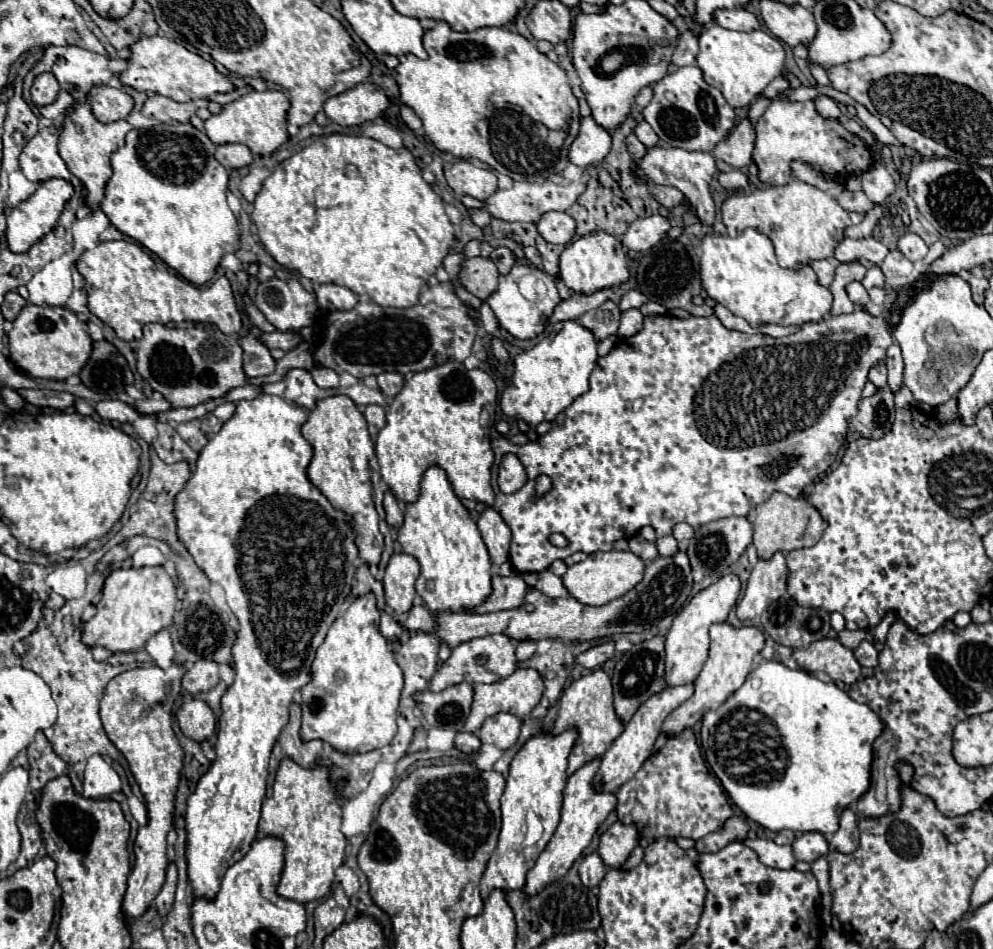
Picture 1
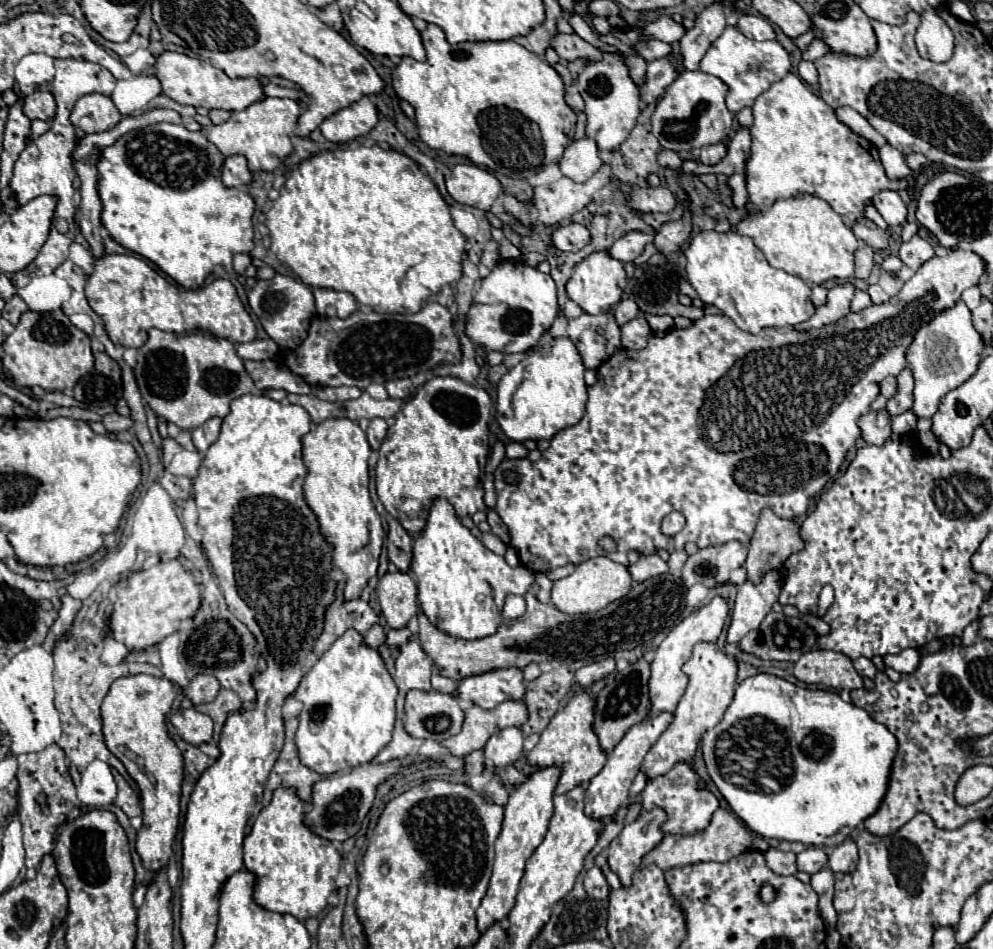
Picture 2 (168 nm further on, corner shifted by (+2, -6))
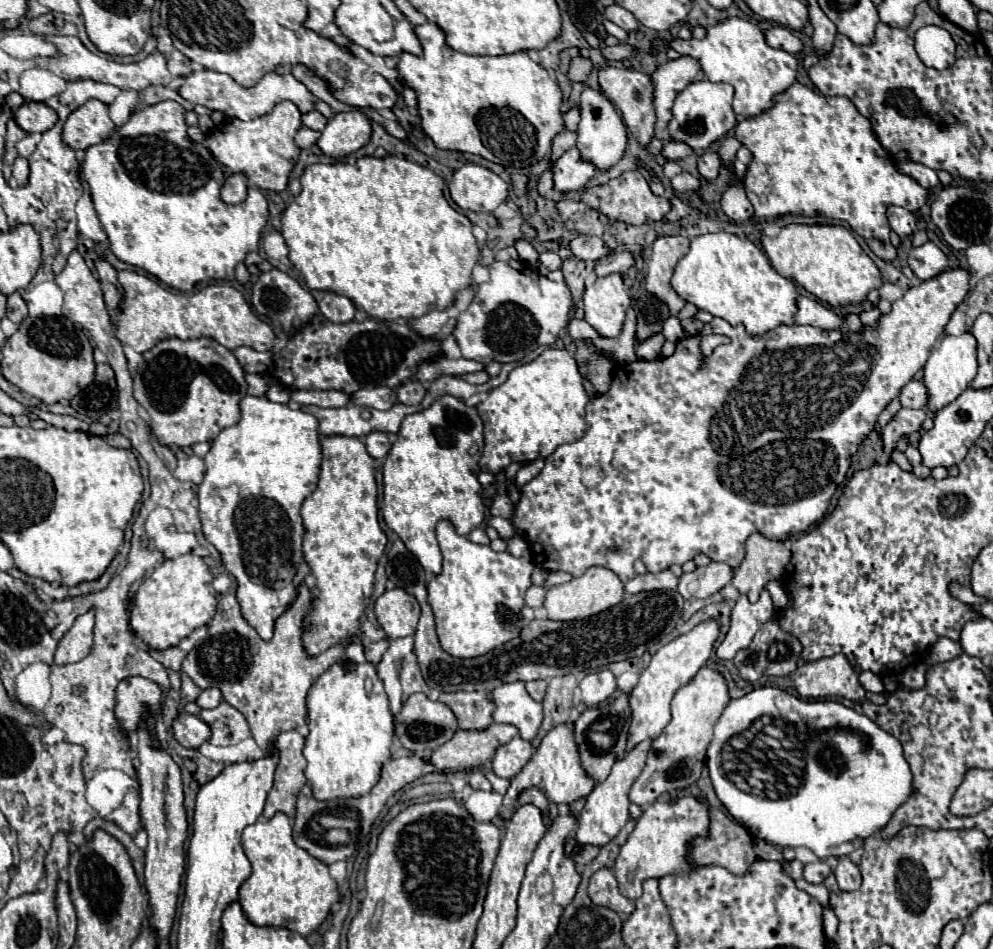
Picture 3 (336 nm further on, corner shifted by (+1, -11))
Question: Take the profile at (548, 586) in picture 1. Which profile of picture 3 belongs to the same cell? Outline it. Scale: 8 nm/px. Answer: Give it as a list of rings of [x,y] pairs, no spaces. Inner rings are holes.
[[[531,586],[525,594],[525,604],[531,608],[541,608],[543,600],[545,600],[545,588],[539,588],[539,586]]]

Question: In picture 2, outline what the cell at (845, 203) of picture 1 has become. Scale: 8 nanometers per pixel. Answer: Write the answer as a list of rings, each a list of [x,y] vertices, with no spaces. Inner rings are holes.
[[[862,217],[862,219],[856,219],[854,225],[852,225],[852,231],[854,235],[864,241],[866,245],[870,247],[876,247],[876,249],[886,249],[888,247],[888,237],[886,233],[876,225],[872,223],[868,217]]]

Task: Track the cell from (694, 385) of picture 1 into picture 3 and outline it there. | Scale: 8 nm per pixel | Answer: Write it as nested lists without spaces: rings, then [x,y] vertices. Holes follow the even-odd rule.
[[[947,270],[939,274],[937,278],[925,280],[919,286],[913,286],[907,290],[907,294],[893,302],[893,310],[885,316],[881,316],[877,328],[865,326],[865,332],[841,332],[841,330],[821,330],[815,326],[779,326],[763,336],[747,336],[743,324],[731,326],[723,318],[713,318],[709,324],[705,324],[703,334],[721,332],[731,342],[721,344],[713,350],[709,358],[703,358],[699,342],[701,334],[687,336],[677,342],[677,350],[669,358],[657,358],[657,360],[635,360],[631,364],[621,364],[613,370],[613,382],[607,394],[595,396],[587,404],[587,432],[583,438],[561,444],[557,450],[545,460],[543,470],[523,486],[521,500],[515,506],[515,518],[511,520],[517,530],[523,532],[527,538],[535,564],[553,572],[563,570],[573,576],[581,576],[591,566],[603,566],[613,570],[621,582],[627,582],[633,578],[633,562],[637,558],[643,560],[649,572],[657,574],[667,570],[671,564],[683,566],[687,560],[693,560],[695,554],[707,554],[715,562],[725,562],[733,570],[739,568],[743,560],[745,542],[751,534],[759,532],[767,536],[769,540],[787,540],[789,536],[805,532],[811,524],[819,522],[829,504],[833,494],[837,492],[839,484],[845,480],[847,470],[851,466],[851,456],[857,452],[857,446],[869,436],[869,432],[875,430],[877,416],[885,410],[885,406],[899,396],[899,388],[907,384],[917,370],[923,368],[927,362],[927,356],[931,348],[937,344],[939,336],[943,334],[943,328],[947,320],[951,318],[953,310],[963,302],[965,294],[969,290],[969,274],[965,270]],[[751,394],[753,394],[753,410],[751,410]],[[743,440],[743,442],[741,442]],[[617,546],[619,550],[613,552],[611,548]]]

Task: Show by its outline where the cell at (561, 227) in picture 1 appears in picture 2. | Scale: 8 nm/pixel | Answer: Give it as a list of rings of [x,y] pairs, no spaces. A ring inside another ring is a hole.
[[[562,223],[552,233],[552,245],[560,251],[580,251],[590,241],[590,233],[584,225],[578,223]]]

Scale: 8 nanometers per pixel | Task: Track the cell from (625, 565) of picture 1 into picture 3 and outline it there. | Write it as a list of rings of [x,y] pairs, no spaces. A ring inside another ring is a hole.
[[[591,566],[583,576],[573,578],[565,584],[551,586],[545,594],[545,610],[549,620],[559,620],[559,622],[569,622],[569,620],[583,620],[587,616],[599,614],[623,600],[623,582],[607,568],[603,566]]]

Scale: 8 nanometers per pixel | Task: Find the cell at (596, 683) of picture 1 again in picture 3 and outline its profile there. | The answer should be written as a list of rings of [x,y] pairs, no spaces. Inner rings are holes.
[[[559,724],[541,740],[541,744],[539,744],[537,752],[533,754],[533,758],[529,760],[529,764],[511,780],[511,786],[503,796],[499,816],[503,820],[511,820],[511,816],[515,814],[515,802],[517,802],[519,794],[523,790],[533,788],[533,786],[539,788],[541,792],[545,792],[545,796],[555,804],[567,804],[569,806],[575,800],[589,796],[595,782],[585,774],[585,770],[579,764],[579,752],[577,752],[577,744],[573,740],[573,726]]]

